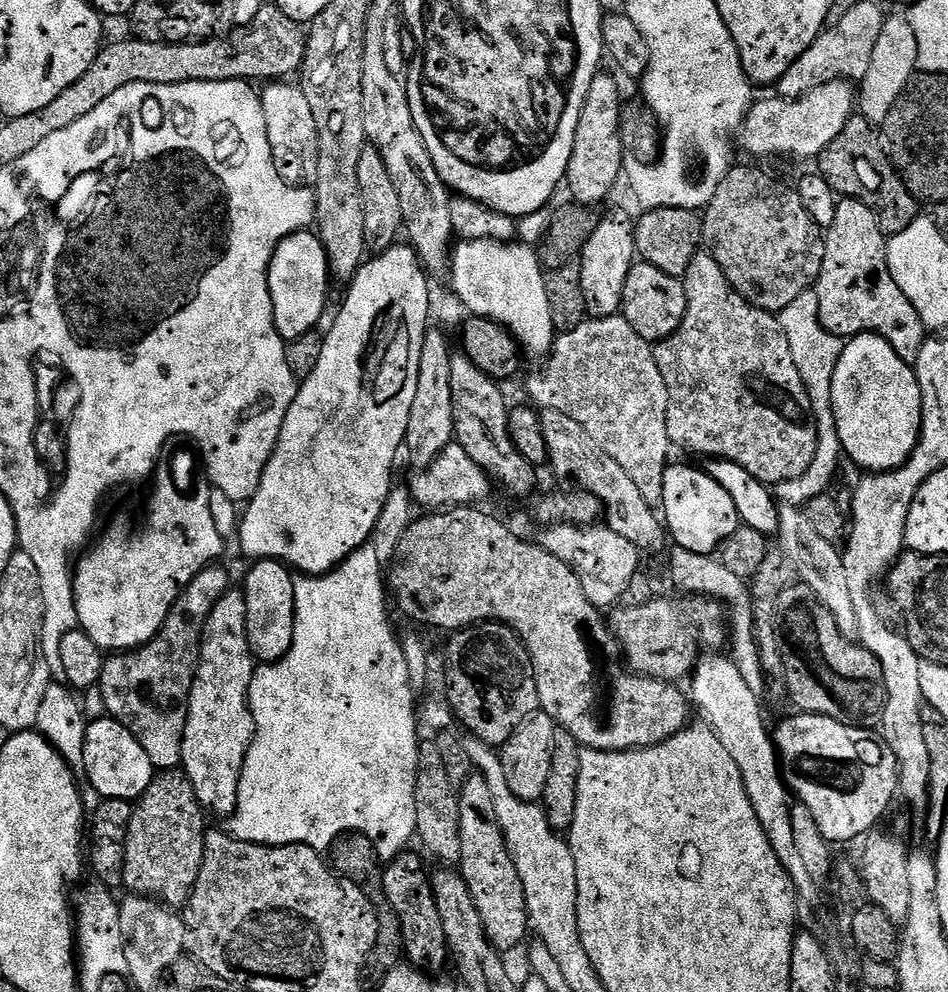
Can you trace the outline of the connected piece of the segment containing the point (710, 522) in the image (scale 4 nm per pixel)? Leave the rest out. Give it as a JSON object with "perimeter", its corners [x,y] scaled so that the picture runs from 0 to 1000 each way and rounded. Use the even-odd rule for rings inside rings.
{"perimeter":[[[712,468],[700,473],[698,486],[698,524],[704,539],[713,543],[712,551],[734,556],[737,560],[754,557],[759,547],[783,530],[774,505],[743,474]]]}

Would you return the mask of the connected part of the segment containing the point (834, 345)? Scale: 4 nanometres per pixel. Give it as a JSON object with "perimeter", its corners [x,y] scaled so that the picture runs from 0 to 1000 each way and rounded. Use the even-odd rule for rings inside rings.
{"perimeter":[[[857,292],[838,300],[838,304],[833,304],[833,308],[829,308],[829,313],[822,316],[821,322],[823,331],[829,337],[829,345],[833,349],[838,369],[842,371],[842,377],[846,379],[852,399],[857,402],[858,412],[872,412],[878,406],[878,382],[891,344],[887,340],[876,337],[865,327],[863,304],[860,293]]]}

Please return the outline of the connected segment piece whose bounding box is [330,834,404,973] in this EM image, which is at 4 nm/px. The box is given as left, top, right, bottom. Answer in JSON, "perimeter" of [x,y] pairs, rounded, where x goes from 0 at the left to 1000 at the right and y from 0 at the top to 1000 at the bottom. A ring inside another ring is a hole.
{"perimeter":[[[364,841],[351,849],[348,862],[348,871],[358,882],[364,887],[371,887],[384,896],[388,906],[397,912],[397,924],[401,930],[401,941],[397,947],[397,955],[392,958],[390,965],[390,976],[395,979],[404,981],[406,978],[412,978],[419,975],[423,967],[426,954],[426,943],[422,941],[422,930],[416,921],[416,917],[409,912],[409,907],[405,904],[405,887],[403,884],[403,871],[399,866],[399,860],[392,854],[389,847],[379,841]]]}

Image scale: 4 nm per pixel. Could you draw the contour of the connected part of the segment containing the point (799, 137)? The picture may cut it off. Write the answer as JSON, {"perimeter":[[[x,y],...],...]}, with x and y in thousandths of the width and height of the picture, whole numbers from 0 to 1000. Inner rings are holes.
{"perimeter":[[[896,82],[871,83],[840,101],[808,99],[796,102],[777,134],[777,142],[795,157],[857,157],[865,154],[888,135],[905,105],[905,93]]]}

